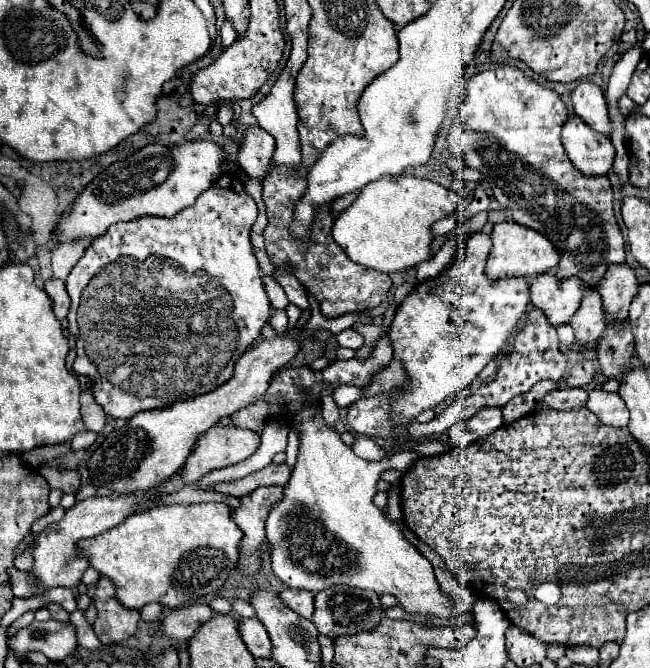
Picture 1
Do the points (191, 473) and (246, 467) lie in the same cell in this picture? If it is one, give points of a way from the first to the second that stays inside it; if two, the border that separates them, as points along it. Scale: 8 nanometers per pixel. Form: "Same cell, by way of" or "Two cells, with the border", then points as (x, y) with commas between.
Two cells, with the border (195, 485), (210, 471), (226, 468), (249, 459), (260, 446), (260, 436)

